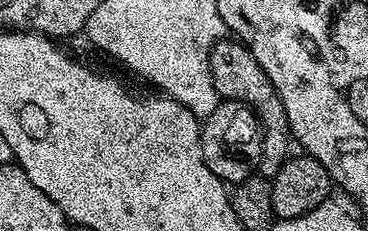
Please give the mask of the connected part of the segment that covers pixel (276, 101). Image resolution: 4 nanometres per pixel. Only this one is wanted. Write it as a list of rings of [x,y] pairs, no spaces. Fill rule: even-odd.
[[[235,38],[219,40],[209,54],[209,70],[213,74],[213,86],[217,86],[217,94],[223,100],[236,100],[255,111],[259,125],[263,127],[263,153],[259,159],[258,175],[274,178],[277,170],[289,158],[293,148],[293,137],[289,118],[285,118],[285,106],[281,106],[281,98],[269,82],[269,74],[261,70],[257,58],[248,50],[246,44]]]

